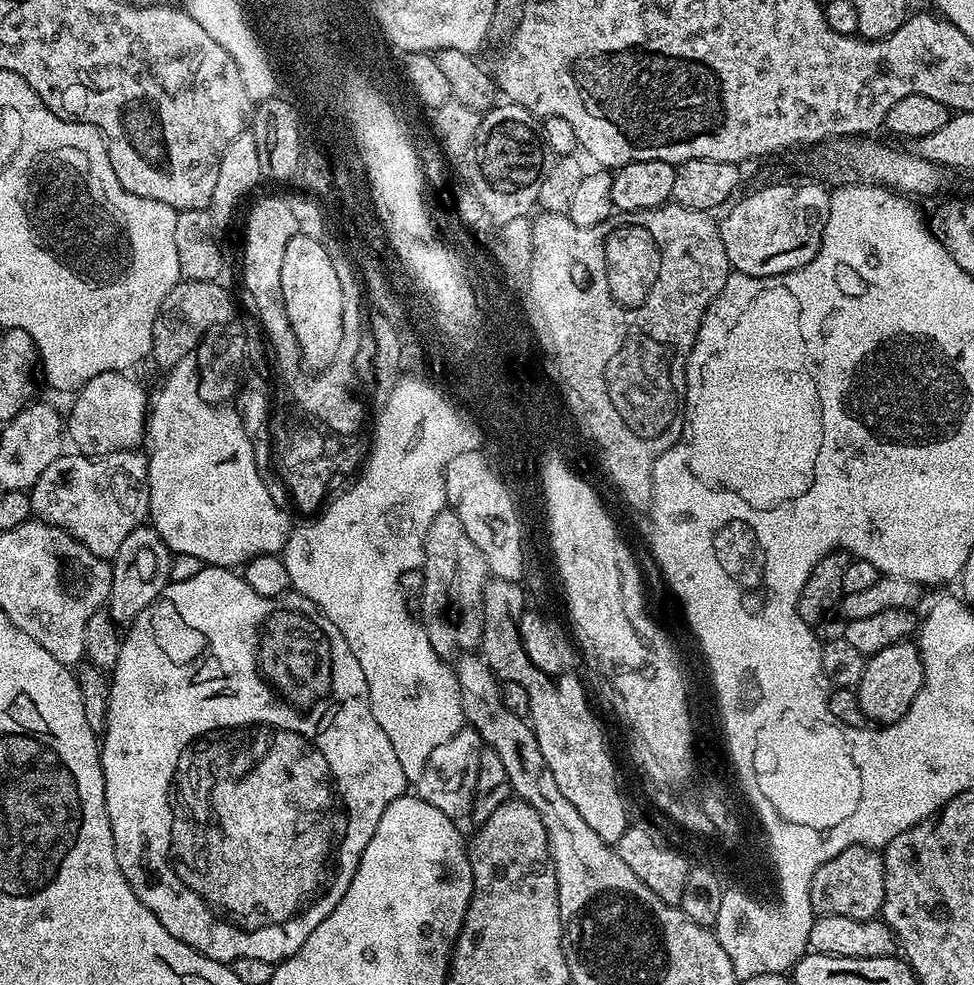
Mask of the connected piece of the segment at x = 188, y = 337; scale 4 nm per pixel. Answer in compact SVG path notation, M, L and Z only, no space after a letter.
M181 280L170 290L170 293L163 299L162 306L159 307L159 312L154 320L154 333L152 338L152 351L150 353L151 359L163 370L171 370L187 359L195 347L201 345L201 340L205 332L214 325L229 325L231 322L234 306L230 298L229 292L222 287L221 283L217 281L207 280L206 282L198 282L197 280Z

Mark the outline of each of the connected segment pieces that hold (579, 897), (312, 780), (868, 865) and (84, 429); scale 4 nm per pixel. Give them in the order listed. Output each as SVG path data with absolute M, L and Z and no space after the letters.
M476 654L461 655L457 663L454 684L458 689L458 700L460 696L460 708L468 719L465 721L480 735L481 741L493 748L498 758L502 758L502 766L506 766L506 781L516 791L513 793L538 810L538 818L542 818L542 826L548 835L548 849L556 863L560 912L576 912L584 900L604 888L622 888L648 896L648 888L642 878L638 878L638 874L622 862L615 847L596 834L558 790L550 766L539 749L535 730L525 717L506 710L506 702L502 702L500 693L501 681L492 669Z
M205 566L200 573L194 575L194 578L171 581L164 587L159 598L150 606L146 606L146 610L142 610L142 614L138 614L138 618L134 618L132 623L127 625L125 632L128 633L123 633L120 640L120 653L117 656L116 665L110 671L108 712L105 715L105 728L100 744L104 797L110 818L110 830L114 834L114 850L118 858L118 866L126 882L130 882L134 894L138 894L138 898L154 914L154 918L158 918L158 922L162 922L162 926L166 926L166 930L170 930L174 938L186 942L186 946L198 950L206 958L221 962L231 962L238 958L262 958L273 965L287 960L303 946L306 938L310 938L310 934L314 934L314 930L331 914L334 906L342 902L342 894L346 894L354 878L354 870L358 870L362 850L366 850L366 842L374 838L378 818L382 818L382 810L386 810L386 806L390 806L394 798L405 795L407 788L404 787L409 787L410 784L406 774L402 774L402 766L394 754L394 746L390 746L390 738L386 738L382 726L378 726L377 720L374 719L374 710L370 710L370 690L366 686L366 674L362 674L362 666L358 666L358 658L354 658L354 650L346 646L346 638L342 638L338 626L334 626L334 622L330 622L330 618L326 618L326 614L322 614L320 607L310 602L310 598L301 596L295 590L289 590L283 596L262 598L262 594L254 594L254 590L246 586L243 575L237 574L230 568Z
M856 844L842 850L830 862L818 866L812 875L810 902L816 916L841 916L859 920L875 920L884 906L884 857L879 851Z
M103 372L98 378L90 378L75 393L72 404L72 413L66 416L66 436L77 453L85 456L109 456L112 452L126 452L136 450L146 440L146 421L150 415L150 396L144 393L144 388L136 380L131 380L131 375L122 372Z

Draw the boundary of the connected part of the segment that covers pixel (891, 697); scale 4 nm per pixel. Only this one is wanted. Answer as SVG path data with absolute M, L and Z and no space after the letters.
M915 643L886 646L886 650L867 657L864 673L855 689L856 700L873 725L894 724L911 709L911 703L914 702L923 680L923 660Z

